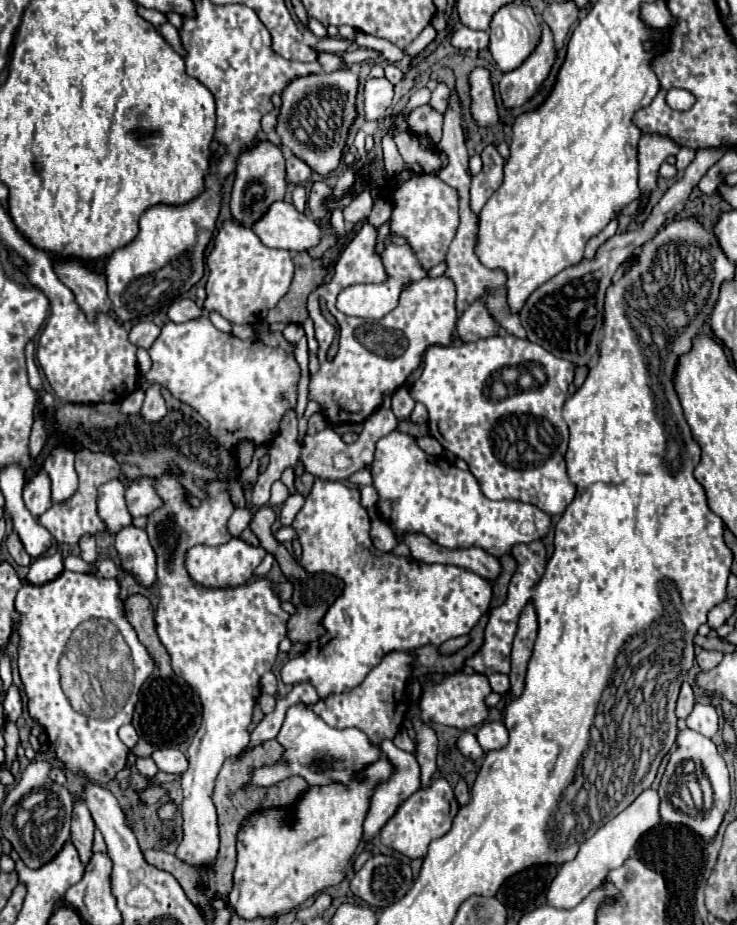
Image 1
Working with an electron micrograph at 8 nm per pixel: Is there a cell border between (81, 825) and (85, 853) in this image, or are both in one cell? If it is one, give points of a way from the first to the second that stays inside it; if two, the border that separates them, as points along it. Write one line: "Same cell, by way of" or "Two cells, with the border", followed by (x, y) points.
Same cell, by way of (85, 839)

